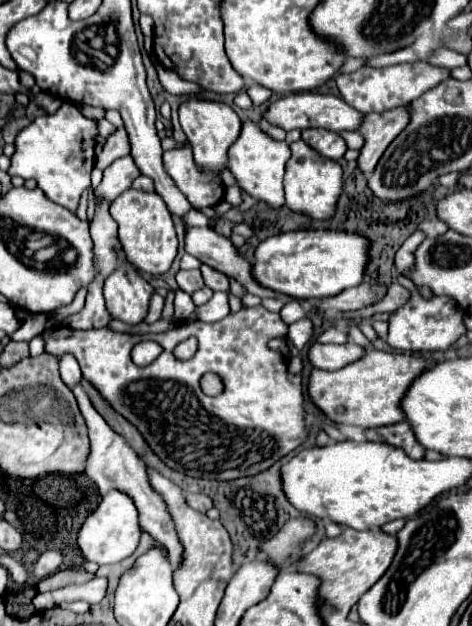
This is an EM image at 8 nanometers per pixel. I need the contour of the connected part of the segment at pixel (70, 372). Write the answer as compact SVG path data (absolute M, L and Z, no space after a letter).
M68 354L60 360L60 376L62 376L62 382L66 382L66 386L70 390L74 390L74 386L80 384L80 380L82 380L78 362L72 356L68 356Z

